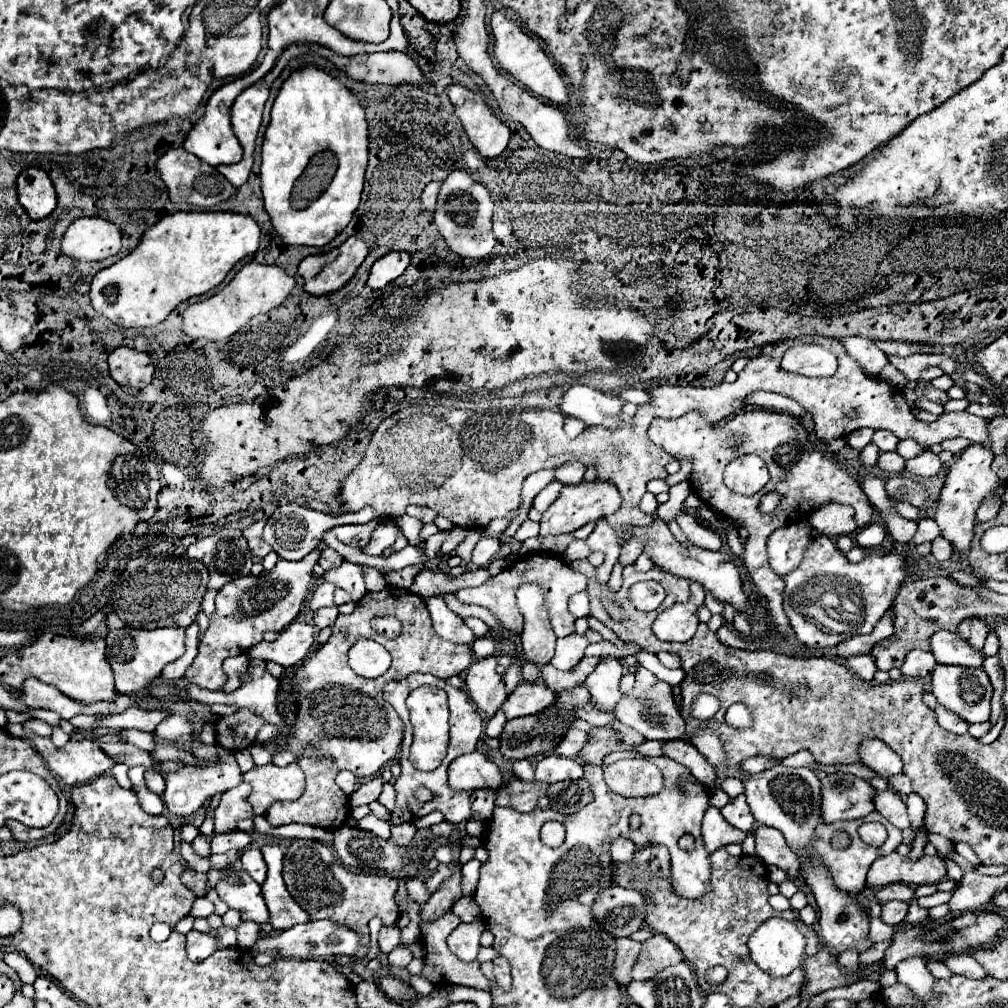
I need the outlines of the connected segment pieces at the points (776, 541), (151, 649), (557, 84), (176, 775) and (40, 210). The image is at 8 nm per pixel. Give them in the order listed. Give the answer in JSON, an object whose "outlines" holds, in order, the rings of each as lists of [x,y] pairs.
{"outlines":[[[[806,519],[792,521],[786,527],[776,529],[768,539],[768,559],[772,569],[784,577],[796,565],[800,565],[804,549],[808,547],[808,541],[812,541],[812,527]]],[[[162,627],[154,631],[146,629],[114,629],[106,635],[106,657],[114,671],[116,691],[124,695],[136,695],[148,685],[152,685],[162,667],[176,661],[184,653],[184,629],[182,627]]],[[[494,11],[490,27],[494,35],[494,57],[498,59],[498,65],[504,71],[508,71],[516,81],[520,81],[526,89],[530,89],[538,97],[544,97],[556,105],[562,105],[568,101],[568,89],[562,81],[560,71],[546,57],[546,53],[542,51],[540,43],[534,37],[524,33],[520,25],[514,25],[514,21],[510,21],[502,11]]],[[[230,753],[230,755],[220,757],[216,763],[196,765],[196,767],[182,765],[176,771],[162,773],[162,777],[166,781],[164,801],[166,801],[168,811],[174,813],[174,815],[178,815],[178,817],[188,817],[196,813],[200,807],[208,805],[210,799],[214,799],[218,793],[224,793],[224,791],[236,787],[242,781],[242,771],[240,771],[240,767],[236,763],[236,757]]],[[[30,167],[24,169],[18,177],[20,203],[24,205],[30,219],[44,219],[56,209],[56,191],[46,171]]]]}

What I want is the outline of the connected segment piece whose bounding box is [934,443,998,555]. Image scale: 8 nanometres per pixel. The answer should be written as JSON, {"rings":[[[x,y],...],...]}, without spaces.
{"rings":[[[972,443],[960,453],[960,457],[946,471],[946,479],[940,491],[940,501],[938,501],[938,511],[934,515],[934,521],[940,527],[940,535],[948,539],[954,547],[958,547],[960,555],[968,553],[970,549],[972,535],[974,535],[972,533],[974,515],[976,515],[976,509],[980,507],[980,501],[998,485],[998,477],[990,469],[992,459],[994,459],[994,453],[988,447],[984,447],[982,443]]]}

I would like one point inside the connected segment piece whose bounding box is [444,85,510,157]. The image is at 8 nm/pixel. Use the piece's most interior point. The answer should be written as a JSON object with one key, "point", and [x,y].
{"point":[489,135]}

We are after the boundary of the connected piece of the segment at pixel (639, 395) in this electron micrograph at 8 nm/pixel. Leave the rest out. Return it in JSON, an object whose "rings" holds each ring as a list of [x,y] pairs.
{"rings":[[[622,389],[622,391],[618,393],[618,397],[624,399],[624,401],[632,401],[632,403],[636,403],[636,405],[642,405],[642,403],[648,401],[648,395],[646,395],[642,389]]]}

